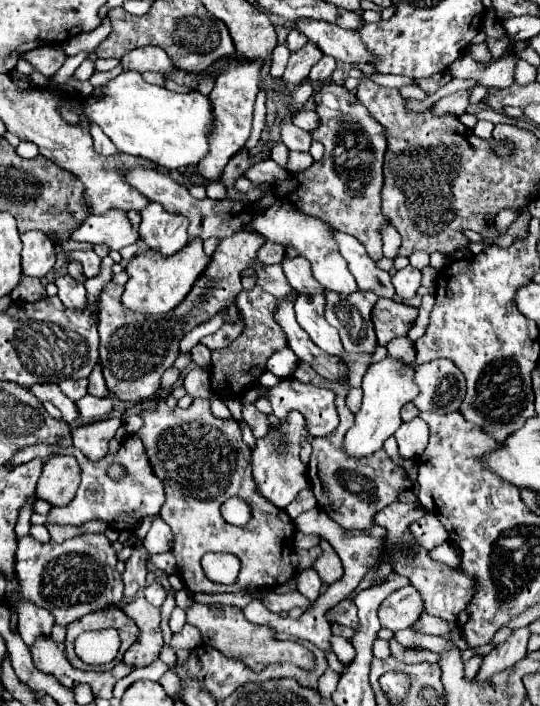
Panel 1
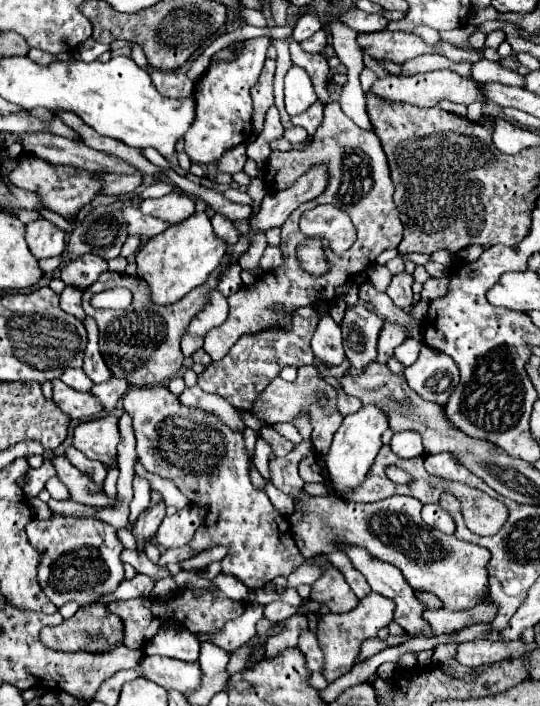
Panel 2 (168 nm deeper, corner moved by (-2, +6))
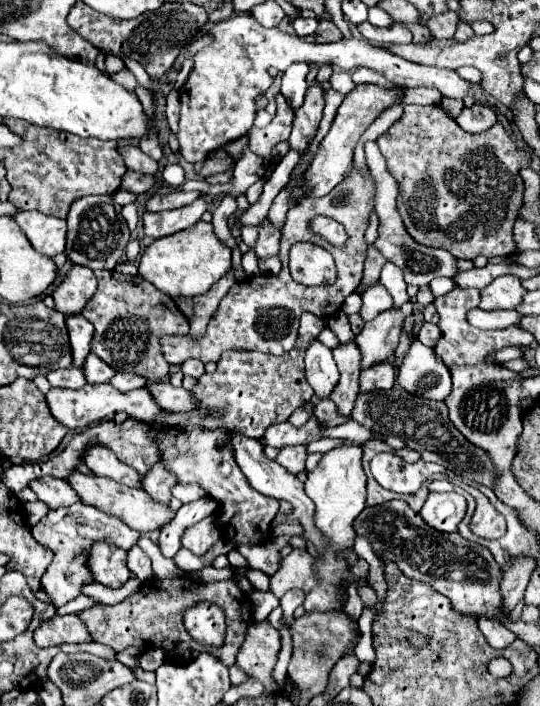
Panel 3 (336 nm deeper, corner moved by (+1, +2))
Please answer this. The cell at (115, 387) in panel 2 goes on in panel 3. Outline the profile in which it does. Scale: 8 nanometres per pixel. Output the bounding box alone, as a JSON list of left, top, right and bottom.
[111,372,147,392]

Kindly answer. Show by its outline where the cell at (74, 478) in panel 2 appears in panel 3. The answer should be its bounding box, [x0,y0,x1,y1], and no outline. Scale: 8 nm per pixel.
[67,472,175,534]

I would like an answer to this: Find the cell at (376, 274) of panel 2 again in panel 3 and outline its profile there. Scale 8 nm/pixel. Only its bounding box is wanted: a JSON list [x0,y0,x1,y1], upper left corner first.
[359,284,393,322]

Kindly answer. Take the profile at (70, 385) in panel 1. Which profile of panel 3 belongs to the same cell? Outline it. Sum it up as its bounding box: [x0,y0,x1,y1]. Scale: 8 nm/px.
[47,366,87,388]

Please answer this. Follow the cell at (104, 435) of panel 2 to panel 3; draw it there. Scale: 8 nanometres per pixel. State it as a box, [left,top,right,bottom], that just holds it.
[85,446,141,488]

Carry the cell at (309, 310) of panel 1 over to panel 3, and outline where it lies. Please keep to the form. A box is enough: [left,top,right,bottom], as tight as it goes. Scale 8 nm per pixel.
[305,340,339,400]

